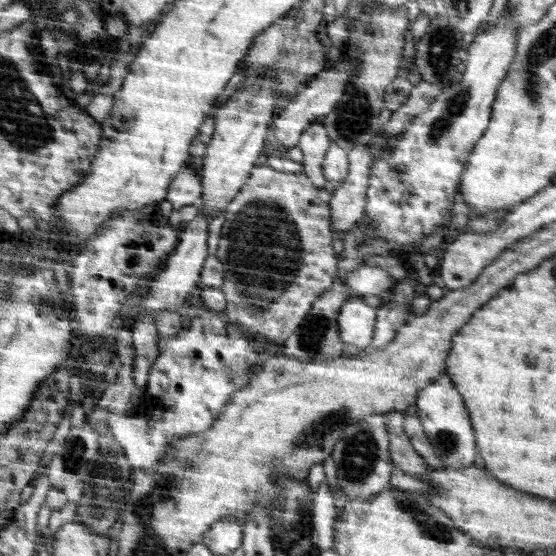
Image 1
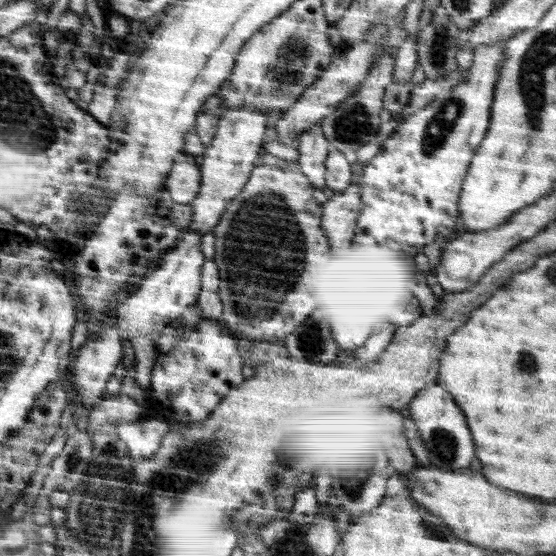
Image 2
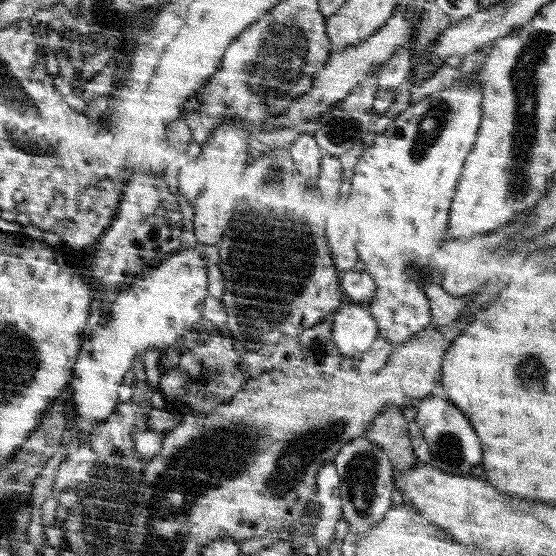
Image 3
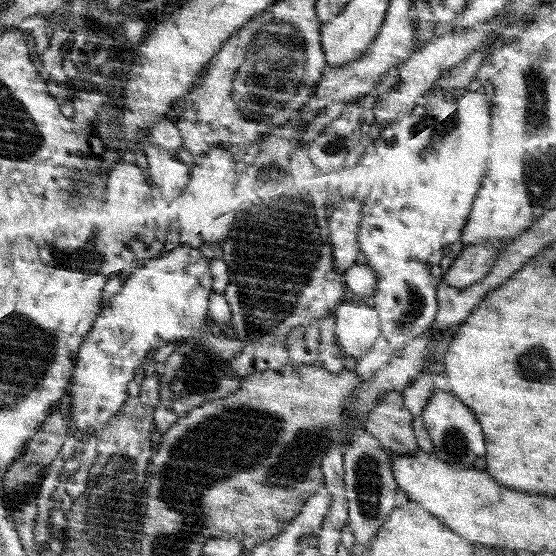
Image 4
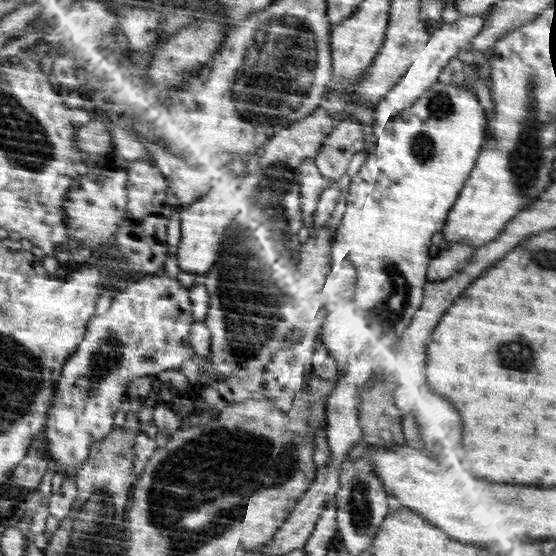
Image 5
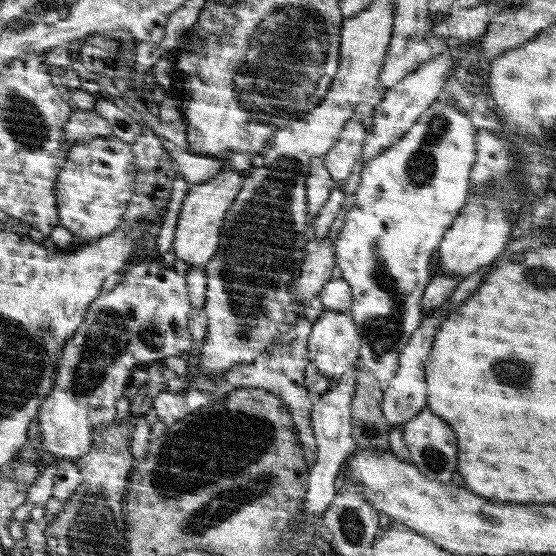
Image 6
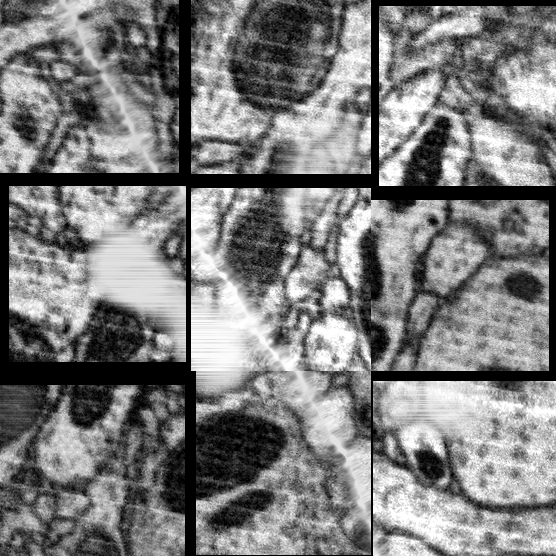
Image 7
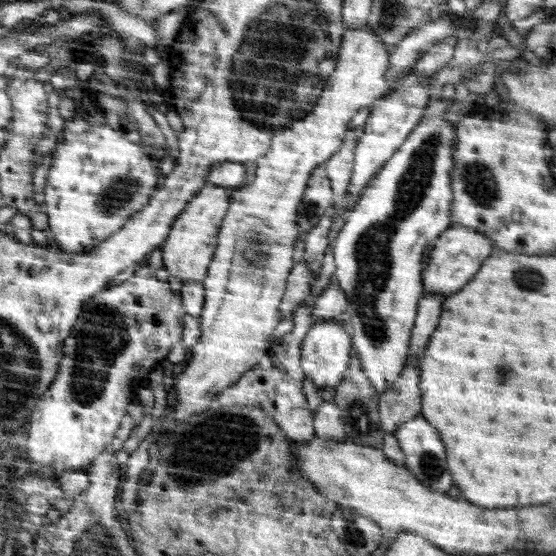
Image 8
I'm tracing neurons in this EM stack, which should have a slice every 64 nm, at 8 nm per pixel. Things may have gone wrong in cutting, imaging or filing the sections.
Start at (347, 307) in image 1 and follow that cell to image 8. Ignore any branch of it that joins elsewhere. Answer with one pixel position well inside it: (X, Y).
(326, 354)

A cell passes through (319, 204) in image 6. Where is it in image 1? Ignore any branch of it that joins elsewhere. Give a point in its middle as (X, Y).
(315, 142)

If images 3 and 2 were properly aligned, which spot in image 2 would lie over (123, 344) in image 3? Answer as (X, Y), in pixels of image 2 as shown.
(115, 342)

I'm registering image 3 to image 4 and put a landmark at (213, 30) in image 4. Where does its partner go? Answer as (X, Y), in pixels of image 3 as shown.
(220, 21)

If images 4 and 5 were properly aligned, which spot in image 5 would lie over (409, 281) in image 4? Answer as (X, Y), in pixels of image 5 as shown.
(395, 271)

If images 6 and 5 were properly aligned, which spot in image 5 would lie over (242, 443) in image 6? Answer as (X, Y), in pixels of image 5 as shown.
(241, 461)

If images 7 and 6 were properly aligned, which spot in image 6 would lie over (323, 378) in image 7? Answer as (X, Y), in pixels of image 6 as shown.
(318, 386)

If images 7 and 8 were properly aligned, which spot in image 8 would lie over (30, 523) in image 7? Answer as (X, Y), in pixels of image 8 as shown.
(27, 502)

